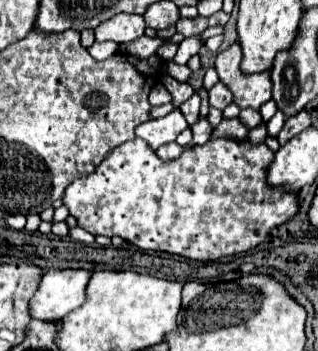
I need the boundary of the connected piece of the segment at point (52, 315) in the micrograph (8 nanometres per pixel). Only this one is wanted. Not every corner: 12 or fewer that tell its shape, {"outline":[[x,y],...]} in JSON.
{"outline":[[48,270],[30,302],[50,322],[86,302],[92,270]]}

